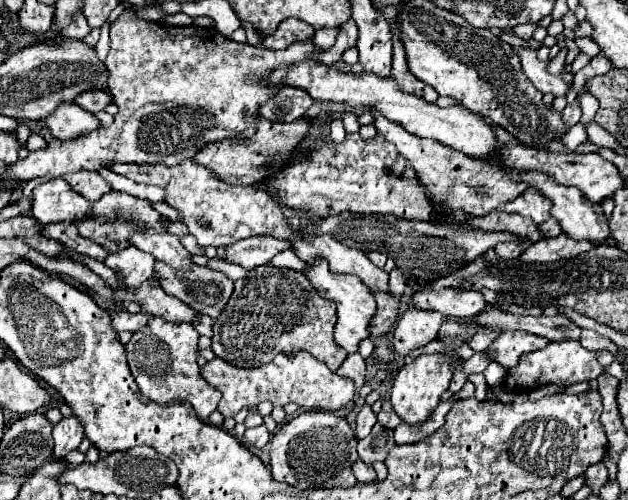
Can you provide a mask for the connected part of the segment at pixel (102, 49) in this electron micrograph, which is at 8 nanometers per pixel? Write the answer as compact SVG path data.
M105 22L101 26L100 39L95 46L95 49L98 53L98 57L102 63L105 62L105 59L106 59L107 54L109 52L109 49L110 49L110 45L109 45L109 43L110 43L109 30L110 29L109 29L109 26L110 26L110 24L108 22Z

